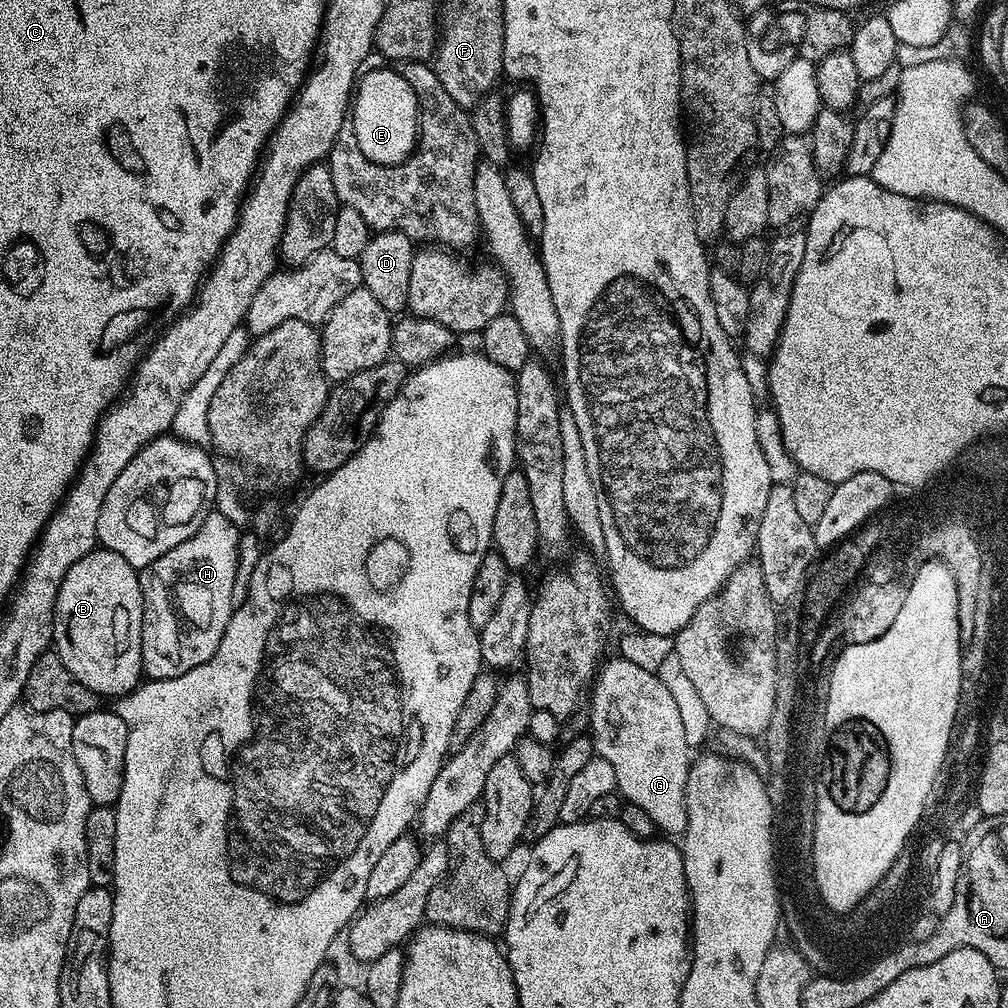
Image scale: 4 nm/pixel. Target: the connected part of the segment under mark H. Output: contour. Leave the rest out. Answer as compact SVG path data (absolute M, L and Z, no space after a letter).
M217 510L209 511L186 542L178 542L174 550L166 550L162 558L140 572L144 599L142 662L148 680L186 674L218 650L237 603L234 578L238 574L241 535L241 529L229 518Z

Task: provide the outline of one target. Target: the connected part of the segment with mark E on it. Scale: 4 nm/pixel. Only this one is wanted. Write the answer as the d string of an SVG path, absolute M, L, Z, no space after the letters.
M388 68L369 70L357 81L350 110L355 149L377 167L401 164L415 151L419 132L417 95L401 71Z

